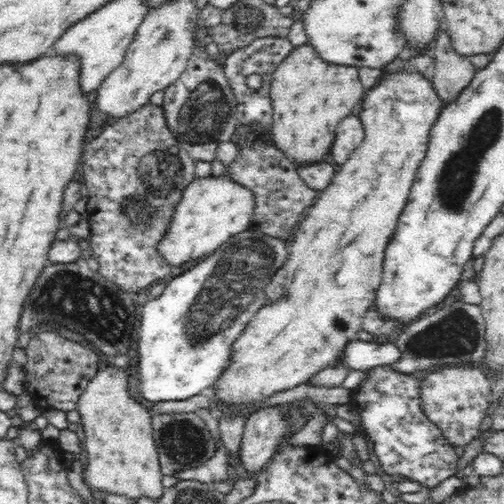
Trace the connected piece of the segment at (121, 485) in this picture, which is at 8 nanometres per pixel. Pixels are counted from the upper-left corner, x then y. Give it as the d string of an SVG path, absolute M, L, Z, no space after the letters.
M114 365L100 368L100 372L91 379L91 383L80 396L76 411L82 415L82 424L86 435L84 448L88 454L87 460L84 461L84 482L90 486L90 489L94 488L98 492L120 494L120 496L128 496L132 500L146 498L158 502L163 498L162 479L165 475L162 472L159 452L155 445L151 425L152 414L130 395L128 376L125 369Z

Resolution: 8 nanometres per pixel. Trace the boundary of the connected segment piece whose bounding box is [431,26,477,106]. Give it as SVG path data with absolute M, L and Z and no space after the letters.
M443 26L431 52L434 58L434 74L431 83L443 106L454 102L460 92L472 82L477 69L467 56L458 54L451 45L450 37Z

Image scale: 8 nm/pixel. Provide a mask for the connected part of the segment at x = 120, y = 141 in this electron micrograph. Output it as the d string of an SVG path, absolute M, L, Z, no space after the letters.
M149 104L132 112L116 124L106 124L103 131L84 147L81 166L84 183L88 189L86 216L90 222L92 256L100 265L99 274L126 292L138 292L150 286L162 276L168 276L168 268L157 251L168 228L174 208L179 204L183 190L195 178L195 160L180 148L168 128L162 106Z

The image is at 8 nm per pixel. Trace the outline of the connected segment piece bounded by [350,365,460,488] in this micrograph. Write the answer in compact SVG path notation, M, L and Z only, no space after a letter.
M390 365L366 369L366 374L368 378L352 394L350 406L358 412L360 424L374 444L374 458L380 460L383 470L389 475L402 474L404 478L431 488L455 476L460 450L428 419L422 405L422 380L416 380L414 374L400 374Z

